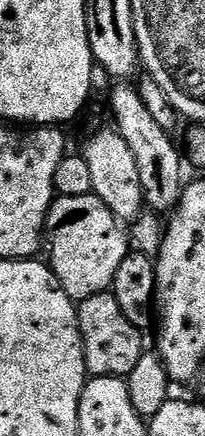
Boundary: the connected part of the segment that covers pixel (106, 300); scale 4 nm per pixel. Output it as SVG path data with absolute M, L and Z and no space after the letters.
M114 292L98 293L78 302L77 312L88 374L91 377L127 378L133 367L137 367L137 359L141 359L145 352L144 334L137 327L133 327L129 319L125 319Z

